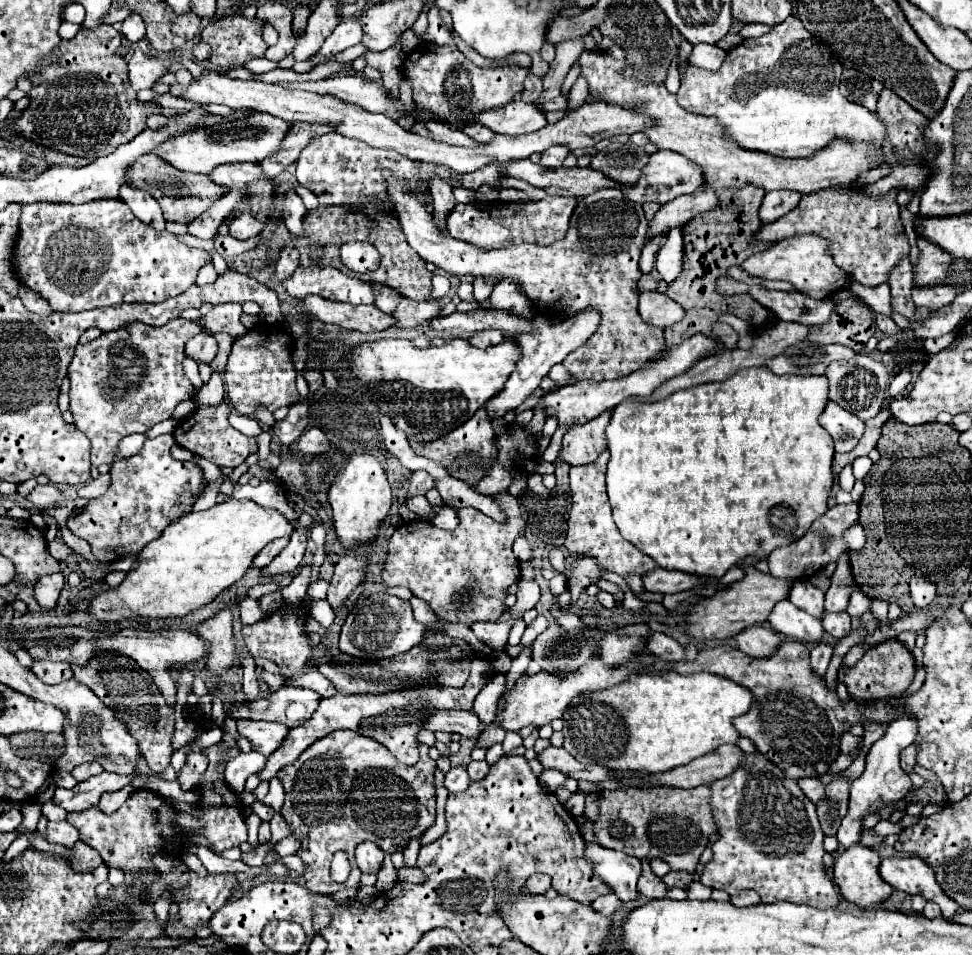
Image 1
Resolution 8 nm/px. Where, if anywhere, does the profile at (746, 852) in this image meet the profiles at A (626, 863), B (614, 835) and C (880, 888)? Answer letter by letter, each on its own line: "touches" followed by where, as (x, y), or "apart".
A: apart
B: touches (712, 809)
C: touches (836, 888)

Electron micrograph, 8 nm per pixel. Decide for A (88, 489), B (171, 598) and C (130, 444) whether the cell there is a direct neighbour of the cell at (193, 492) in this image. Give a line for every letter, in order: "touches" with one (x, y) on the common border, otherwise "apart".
A: touches (105, 490)
B: touches (154, 539)
C: touches (134, 453)

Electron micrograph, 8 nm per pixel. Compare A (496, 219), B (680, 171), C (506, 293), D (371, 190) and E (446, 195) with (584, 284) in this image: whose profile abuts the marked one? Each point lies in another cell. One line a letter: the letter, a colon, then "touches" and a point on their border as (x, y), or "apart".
A: touches (515, 243)
B: touches (629, 198)
C: touches (521, 291)
D: touches (402, 180)
E: touches (436, 223)

